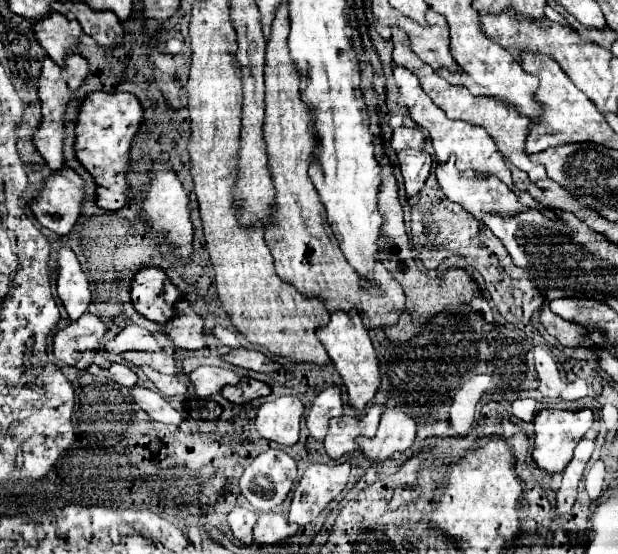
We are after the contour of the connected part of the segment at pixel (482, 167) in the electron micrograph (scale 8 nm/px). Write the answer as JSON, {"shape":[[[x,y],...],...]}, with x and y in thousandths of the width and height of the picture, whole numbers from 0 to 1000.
{"shape":[[[634,114],[634,132],[638,132],[638,146],[641,146],[644,161],[647,161],[647,171],[644,171],[647,193],[657,193],[660,204],[663,204],[663,211],[667,211],[667,218],[670,218],[676,229],[683,229],[683,233],[693,236],[693,247],[696,247],[696,255],[699,255],[699,262],[702,262],[702,273],[706,273],[706,283],[709,283],[712,294],[722,291],[722,287],[728,283],[728,276],[735,276],[735,280],[738,280],[738,301],[741,301],[741,305],[767,301],[767,309],[773,309],[773,312],[803,316],[812,330],[819,330],[819,334],[838,352],[838,359],[854,359],[854,363],[861,359],[858,352],[851,352],[851,348],[845,348],[845,345],[838,345],[838,341],[832,338],[828,319],[825,319],[825,305],[819,301],[812,276],[806,273],[799,251],[793,251],[793,244],[790,244],[786,236],[780,236],[780,229],[761,226],[761,222],[754,222],[754,218],[731,218],[731,215],[725,215],[725,211],[712,200],[712,193],[706,193],[706,190],[699,186],[699,179],[683,164],[680,146],[676,146],[673,135],[667,135],[660,125],[644,121],[644,117]]]}

